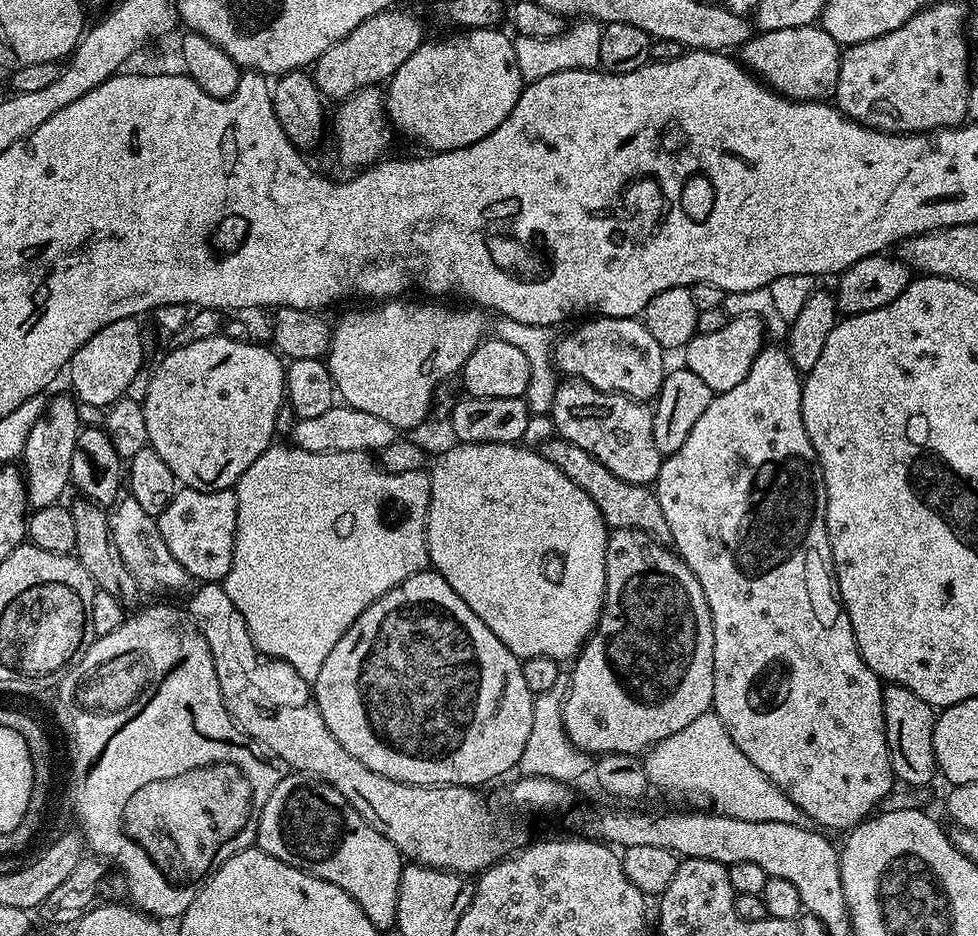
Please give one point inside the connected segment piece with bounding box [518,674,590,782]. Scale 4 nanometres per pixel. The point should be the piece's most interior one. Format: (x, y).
(548, 753)

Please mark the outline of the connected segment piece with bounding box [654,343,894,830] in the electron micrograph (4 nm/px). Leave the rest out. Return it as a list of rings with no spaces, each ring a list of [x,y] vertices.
[[[769,343],[760,351],[758,358],[754,358],[750,374],[746,374],[746,378],[742,378],[742,382],[738,382],[734,390],[713,395],[710,406],[706,406],[706,414],[698,418],[682,450],[661,459],[654,491],[658,506],[662,506],[666,526],[670,526],[675,551],[698,578],[710,606],[710,618],[714,626],[714,698],[711,711],[722,718],[722,726],[726,726],[730,738],[734,738],[734,746],[738,746],[738,750],[742,750],[742,754],[746,754],[746,758],[750,758],[750,762],[754,762],[754,766],[758,766],[758,770],[762,770],[762,774],[766,774],[766,778],[770,778],[770,782],[774,782],[774,786],[778,786],[778,790],[782,790],[786,798],[790,798],[790,802],[794,802],[794,806],[798,806],[807,819],[809,816],[818,823],[815,825],[824,830],[851,830],[873,815],[880,803],[894,791],[892,759],[888,753],[884,721],[885,685],[874,674],[874,670],[866,666],[858,650],[850,618],[840,600],[826,526],[824,475],[816,452],[812,449],[810,434],[806,434],[806,426],[802,422],[803,389],[802,376],[792,361],[791,351],[787,347],[779,348],[778,345]]]

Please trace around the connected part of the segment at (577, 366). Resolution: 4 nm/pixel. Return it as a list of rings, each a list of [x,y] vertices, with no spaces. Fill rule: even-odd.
[[[631,316],[588,318],[581,328],[568,332],[554,344],[554,364],[568,378],[585,380],[603,392],[617,392],[632,400],[655,401],[666,375],[666,349],[654,342],[654,334]]]

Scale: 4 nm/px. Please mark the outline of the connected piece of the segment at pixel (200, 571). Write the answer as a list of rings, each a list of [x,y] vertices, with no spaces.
[[[181,487],[158,518],[162,539],[196,582],[220,582],[230,570],[238,522],[238,498],[232,488],[207,492]]]

